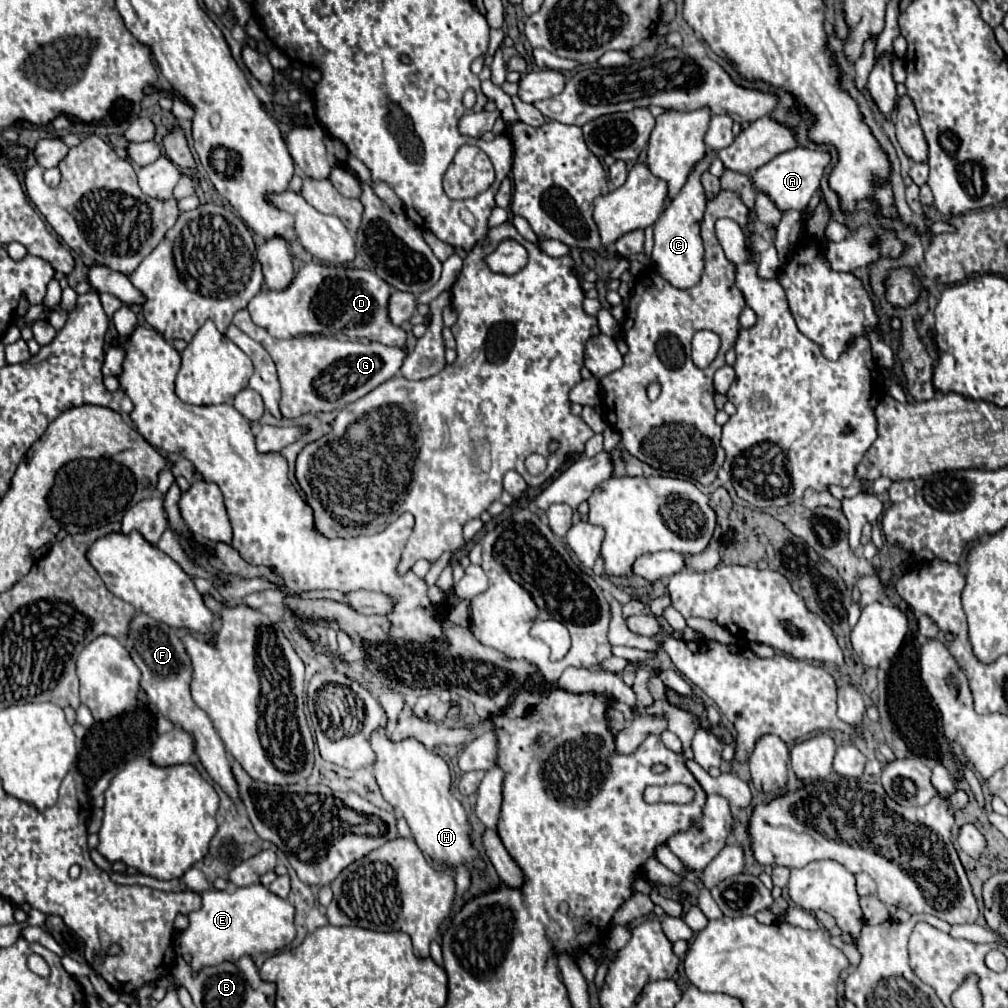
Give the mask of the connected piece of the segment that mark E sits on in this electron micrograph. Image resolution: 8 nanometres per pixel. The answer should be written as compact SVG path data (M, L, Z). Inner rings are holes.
M261 883L235 887L233 891L211 889L203 893L201 909L189 915L189 927L178 939L178 952L193 957L191 967L195 973L203 965L221 963L225 959L237 961L243 955L273 953L295 939L293 915L295 907Z

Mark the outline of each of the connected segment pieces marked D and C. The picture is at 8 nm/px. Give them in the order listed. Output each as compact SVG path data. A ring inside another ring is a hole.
M305 263L291 285L283 291L263 291L249 301L249 313L253 323L267 329L273 337L291 339L297 335L329 335L331 337L367 337L393 347L403 347L407 333L403 327L389 319L389 299L393 287L377 277L371 269L347 269L345 265L321 265ZM315 301L315 311L313 311Z
M715 151L705 153L705 157L693 167L693 171L691 171L687 183L683 185L683 189L679 191L679 195L665 205L665 211L653 225L655 245L651 251L651 265L657 267L657 271L661 271L661 275L673 287L679 287L679 289L693 287L701 279L701 273L703 273L703 241L701 241L699 223L705 213L707 197L705 197L705 189L701 183L701 175L709 169L709 165L713 163L715 157L717 157Z

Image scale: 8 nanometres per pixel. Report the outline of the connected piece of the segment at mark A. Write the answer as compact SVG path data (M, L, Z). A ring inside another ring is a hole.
M795 147L789 149L777 157L773 157L769 163L765 163L763 167L757 169L757 173L753 175L753 185L757 187L757 191L765 191L781 211L785 209L805 209L809 199L813 197L813 193L819 189L821 179L825 169L831 163L831 153L823 151L823 149L809 149L809 147Z

